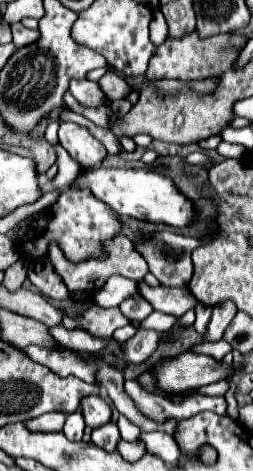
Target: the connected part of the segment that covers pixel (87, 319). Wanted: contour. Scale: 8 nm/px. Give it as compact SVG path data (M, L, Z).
M91 305L87 311L83 311L75 319L69 315L63 315L61 319L61 325L65 329L83 329L93 337L111 337L115 329L125 327L127 323L131 321L119 311L119 307L103 309L97 305Z

